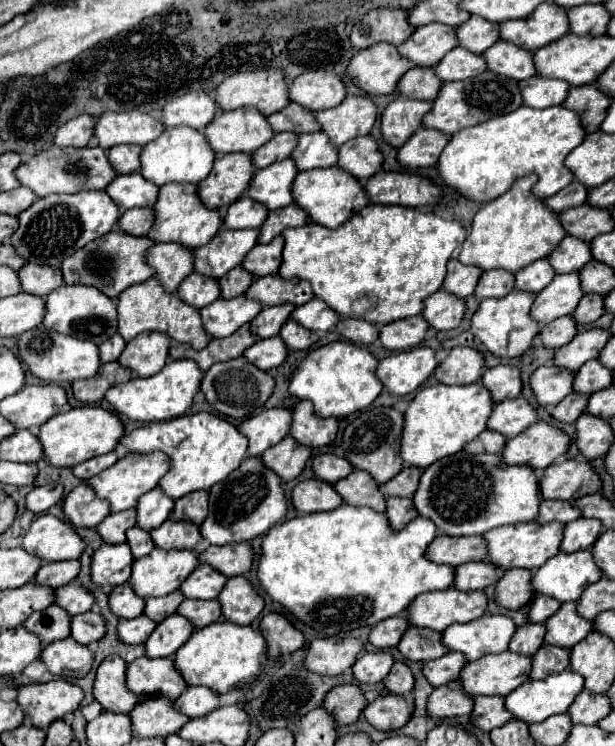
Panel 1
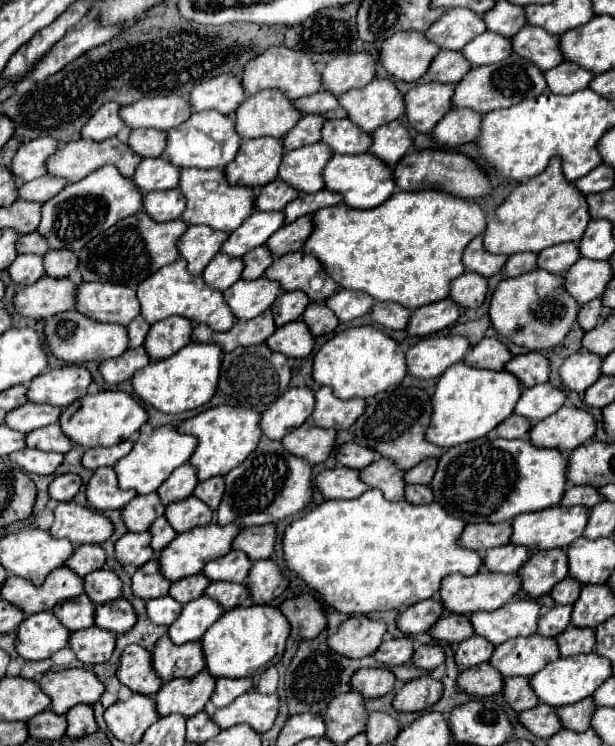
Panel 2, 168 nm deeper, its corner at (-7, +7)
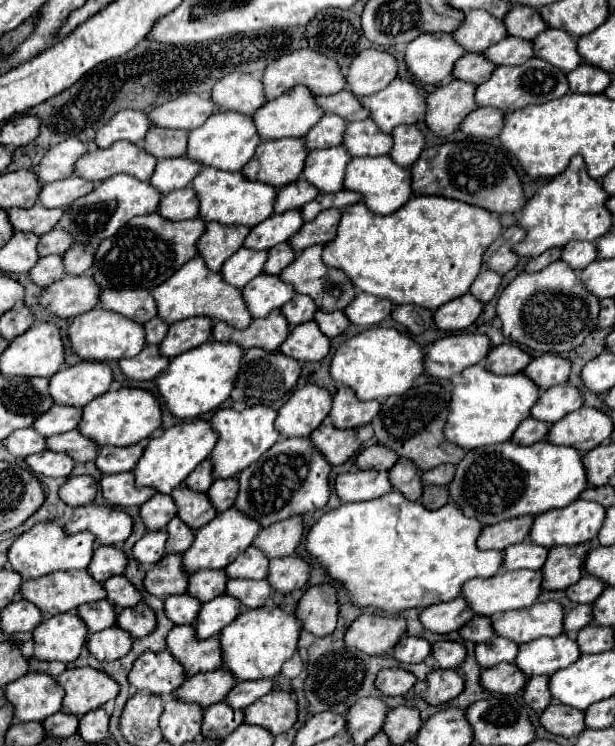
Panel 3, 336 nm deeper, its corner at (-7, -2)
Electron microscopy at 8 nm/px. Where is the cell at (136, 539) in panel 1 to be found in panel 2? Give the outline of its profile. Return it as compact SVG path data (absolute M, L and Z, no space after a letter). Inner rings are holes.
M162 516L158 518L152 526L150 526L150 534L152 534L152 548L156 552L164 550L164 546L168 546L178 534L172 530L172 526L168 524L168 520Z

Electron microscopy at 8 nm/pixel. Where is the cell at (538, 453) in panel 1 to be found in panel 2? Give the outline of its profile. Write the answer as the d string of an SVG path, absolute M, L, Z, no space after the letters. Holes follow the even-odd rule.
M562 406L552 416L534 424L530 430L530 442L538 448L556 448L560 452L572 452L596 432L596 420L590 412L574 406Z

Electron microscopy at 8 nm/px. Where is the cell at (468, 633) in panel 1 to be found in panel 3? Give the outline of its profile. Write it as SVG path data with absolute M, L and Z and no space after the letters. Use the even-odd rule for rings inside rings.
M534 603L528 609L506 611L500 617L492 619L492 629L496 635L510 639L514 643L528 643L538 637L556 637L562 633L562 605Z

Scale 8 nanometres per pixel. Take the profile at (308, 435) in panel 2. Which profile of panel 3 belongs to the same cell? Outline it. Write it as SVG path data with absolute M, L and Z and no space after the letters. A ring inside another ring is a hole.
M328 421L310 433L310 443L324 455L330 465L342 465L360 449L360 441L354 429L342 431L332 427Z

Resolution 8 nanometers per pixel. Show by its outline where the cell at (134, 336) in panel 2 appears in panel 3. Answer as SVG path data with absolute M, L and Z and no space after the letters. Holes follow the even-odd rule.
M154 317L148 323L144 323L144 331L146 331L146 345L158 345L168 331L168 323Z

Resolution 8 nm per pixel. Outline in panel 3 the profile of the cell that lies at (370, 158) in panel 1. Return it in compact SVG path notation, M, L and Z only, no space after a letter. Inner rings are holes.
M400 125L392 131L394 145L390 149L392 161L396 161L400 167L412 167L412 163L418 159L420 151L424 149L424 137L416 125Z

